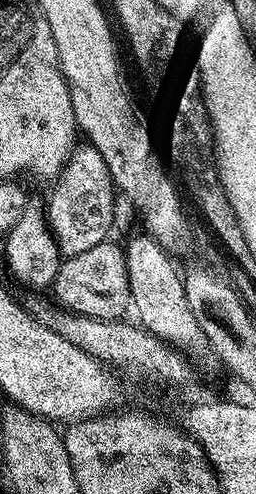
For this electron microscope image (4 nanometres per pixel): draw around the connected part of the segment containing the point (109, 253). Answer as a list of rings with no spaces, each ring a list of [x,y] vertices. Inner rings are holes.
[[[113,241],[97,243],[84,253],[63,258],[52,284],[53,302],[77,315],[92,319],[121,320],[131,306],[126,252]]]

